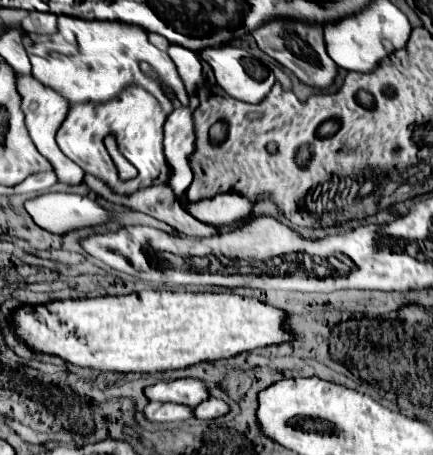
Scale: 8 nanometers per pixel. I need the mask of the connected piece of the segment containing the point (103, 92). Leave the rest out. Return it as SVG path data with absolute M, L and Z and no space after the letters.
M57 16L55 34L51 36L25 34L23 46L29 54L33 76L39 82L55 88L61 96L65 96L73 104L87 104L87 102L105 104L119 98L123 90L131 86L141 86L151 96L157 98L165 116L169 116L173 112L173 104L169 102L161 86L151 78L147 78L139 68L139 62L147 60L159 72L163 82L167 82L175 90L181 106L189 106L189 94L183 86L181 76L177 74L175 64L165 52L161 52L147 40L147 32L143 32L143 28L135 28L123 22L103 22L103 20L89 22L73 16Z

